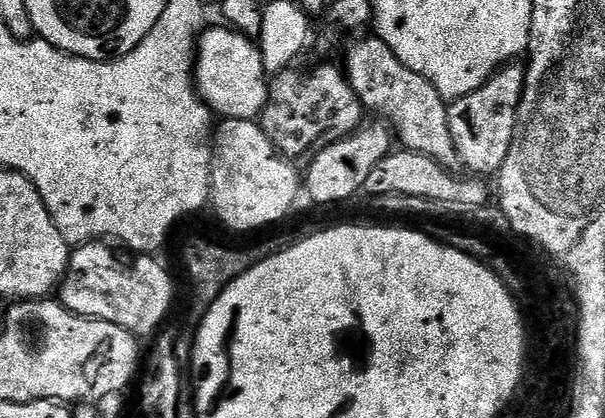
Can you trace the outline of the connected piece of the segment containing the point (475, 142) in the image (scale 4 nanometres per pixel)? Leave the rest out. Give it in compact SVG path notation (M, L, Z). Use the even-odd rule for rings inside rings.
M503 66L480 90L472 90L464 98L449 105L448 130L452 130L452 142L456 142L456 154L461 167L471 168L471 173L479 177L493 177L504 166L508 150L514 141L514 131L518 121L518 107L522 101L522 91L526 81L526 68Z

